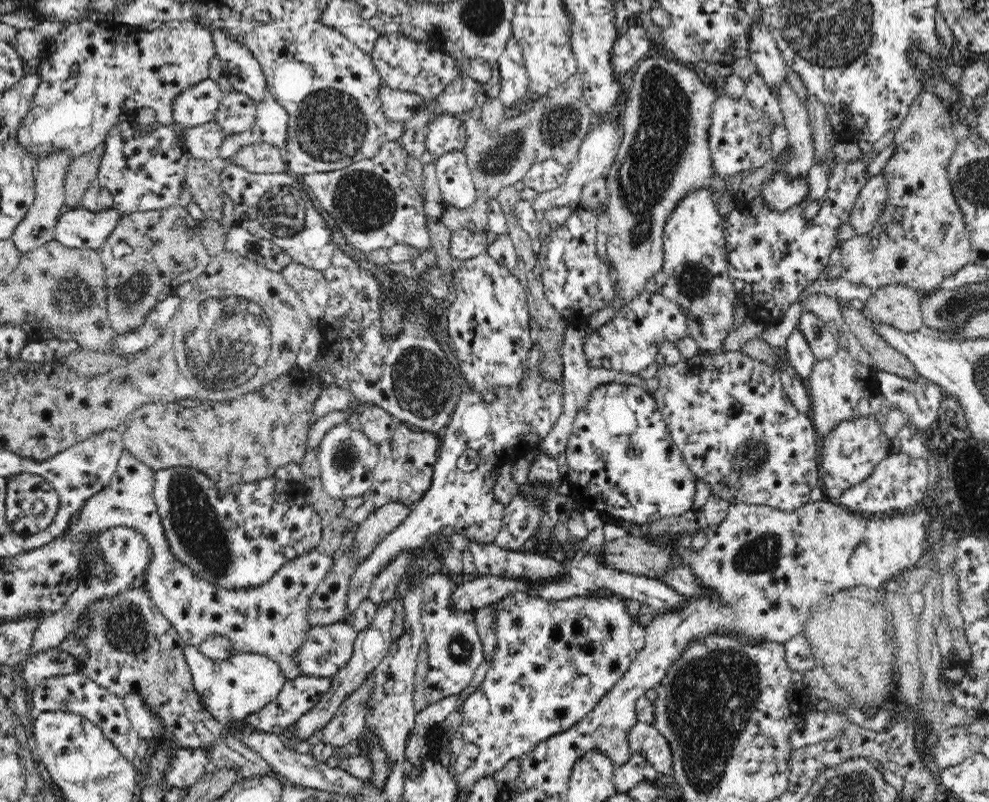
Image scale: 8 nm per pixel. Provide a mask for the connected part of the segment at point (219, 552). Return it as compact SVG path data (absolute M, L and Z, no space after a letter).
M176 466L160 468L160 470L155 470L154 474L154 500L158 507L158 512L160 513L164 527L164 534L168 539L168 544L171 546L171 551L174 552L178 560L182 560L184 564L188 564L194 571L194 574L198 574L200 578L208 578L208 580L214 582L216 586L223 586L224 588L252 588L252 586L260 586L260 584L264 584L280 566L284 566L285 562L300 556L300 554L304 554L304 552L310 552L310 550L320 542L323 522L320 515L307 504L307 501L304 499L304 487L297 481L282 481L272 476L256 482L248 482L248 484L234 484L221 490L216 486L213 480L209 479L207 474L204 474L194 467Z

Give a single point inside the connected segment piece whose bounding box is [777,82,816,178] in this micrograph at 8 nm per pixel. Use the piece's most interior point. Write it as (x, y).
(796, 119)

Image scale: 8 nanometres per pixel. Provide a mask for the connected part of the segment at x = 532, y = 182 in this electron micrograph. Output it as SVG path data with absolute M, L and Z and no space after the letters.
M546 160L534 164L523 176L524 185L540 194L562 187L571 176L568 161Z

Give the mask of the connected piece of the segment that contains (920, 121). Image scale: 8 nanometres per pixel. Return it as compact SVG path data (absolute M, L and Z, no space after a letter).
M930 90L915 98L899 128L893 142L896 153L882 171L890 187L888 202L870 232L854 235L839 246L841 277L854 284L877 289L888 285L908 285L925 295L940 289L940 282L944 278L960 271L970 260L971 233L967 229L949 178L949 166L958 142L953 134L950 109L945 108L940 97Z

